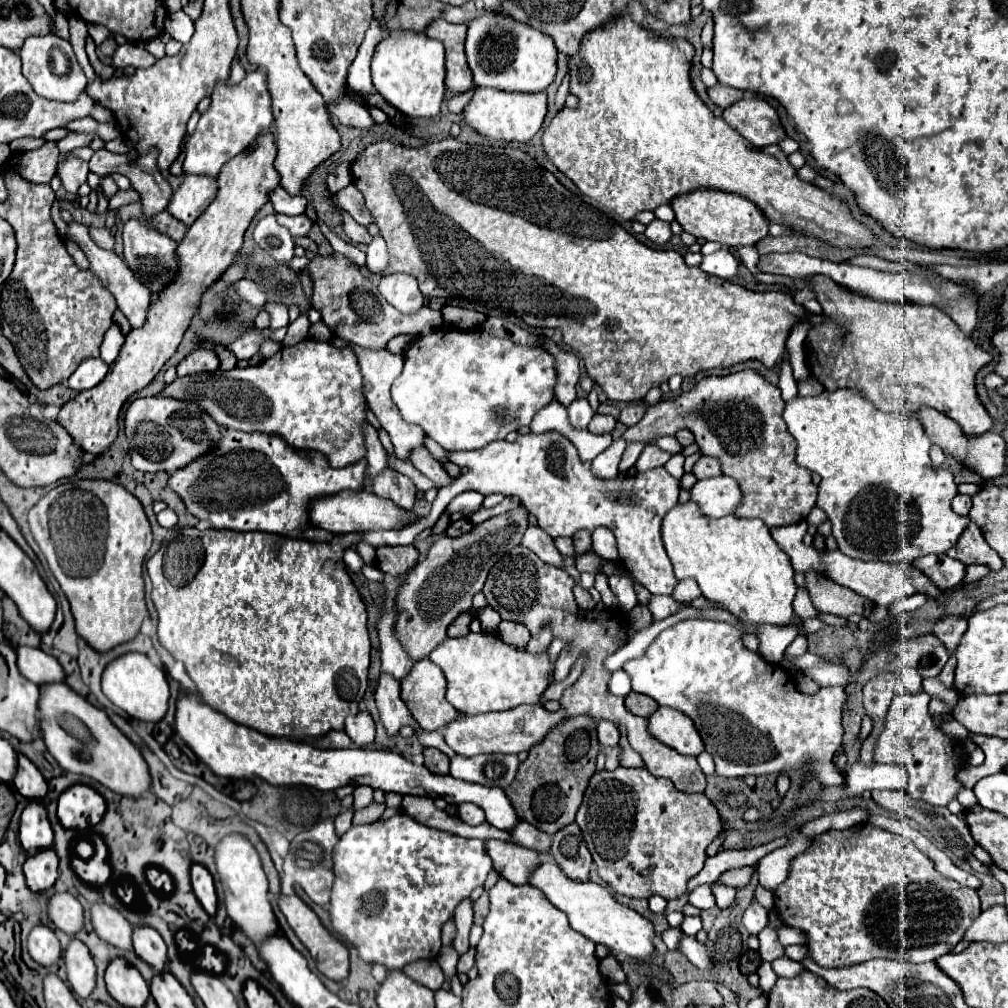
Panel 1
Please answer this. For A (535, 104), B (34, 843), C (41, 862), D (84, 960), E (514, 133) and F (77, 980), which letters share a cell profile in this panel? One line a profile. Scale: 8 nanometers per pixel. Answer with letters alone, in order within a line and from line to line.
A E
B
C
D F

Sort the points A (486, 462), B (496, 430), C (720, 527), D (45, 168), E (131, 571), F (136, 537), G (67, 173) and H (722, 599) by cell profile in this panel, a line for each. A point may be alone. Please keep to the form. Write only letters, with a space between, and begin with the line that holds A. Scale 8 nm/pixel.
A
B
C H
D
E F
G

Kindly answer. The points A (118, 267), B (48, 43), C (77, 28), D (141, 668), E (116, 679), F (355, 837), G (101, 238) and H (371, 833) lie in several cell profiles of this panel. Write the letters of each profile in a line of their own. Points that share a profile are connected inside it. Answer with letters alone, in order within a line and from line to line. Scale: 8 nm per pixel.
A
B
C
D E
F H
G

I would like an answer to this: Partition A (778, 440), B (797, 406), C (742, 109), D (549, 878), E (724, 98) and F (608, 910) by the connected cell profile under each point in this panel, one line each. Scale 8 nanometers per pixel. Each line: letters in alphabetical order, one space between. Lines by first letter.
A
B
C
D F
E

